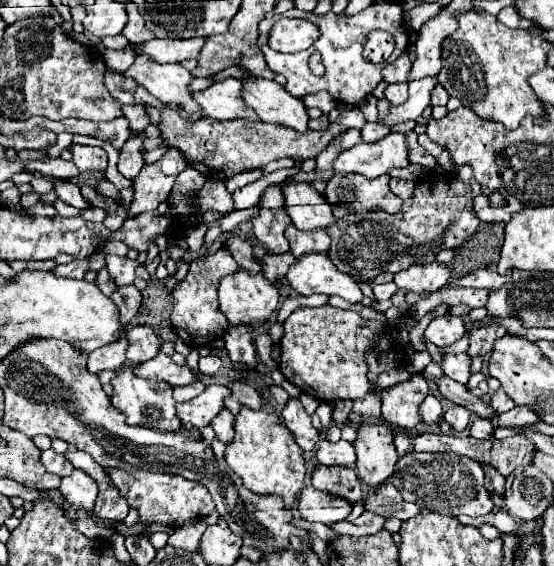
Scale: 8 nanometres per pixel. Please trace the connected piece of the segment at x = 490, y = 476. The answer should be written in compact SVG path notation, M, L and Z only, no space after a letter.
M481 463L483 471L485 471L485 489L487 491L497 491L499 495L503 495L503 487L505 487L505 477L501 477L491 465Z

